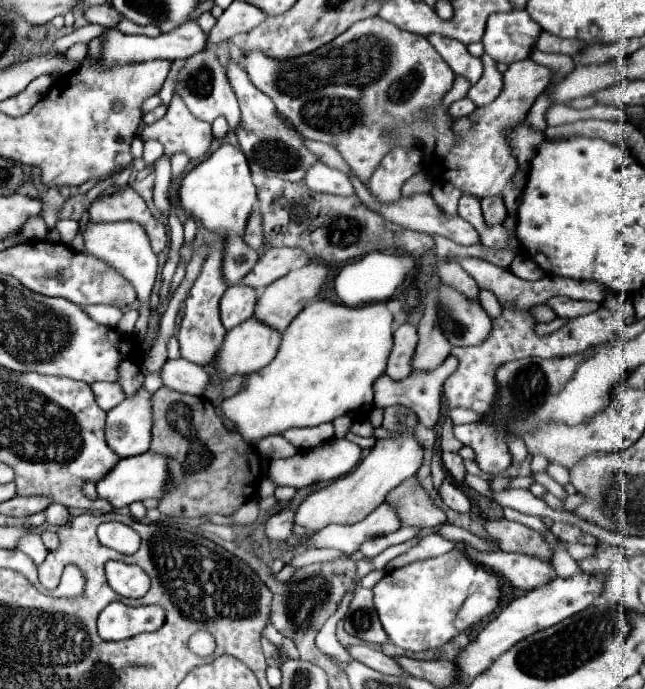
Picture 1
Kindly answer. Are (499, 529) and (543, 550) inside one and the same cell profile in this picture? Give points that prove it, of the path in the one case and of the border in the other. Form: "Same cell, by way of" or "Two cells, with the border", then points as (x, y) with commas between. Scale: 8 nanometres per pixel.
Same cell, by way of (522, 540)

